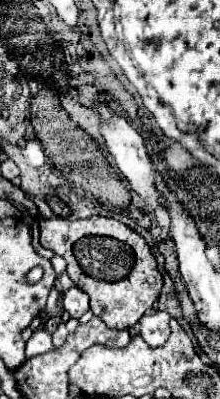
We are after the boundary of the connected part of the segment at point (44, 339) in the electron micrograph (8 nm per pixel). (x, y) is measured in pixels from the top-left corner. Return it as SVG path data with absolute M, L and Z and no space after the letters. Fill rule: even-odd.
M43 330L35 332L33 338L29 342L26 342L25 354L27 359L46 353L47 350L49 352L51 350L57 350L57 346L51 342L51 336L47 336ZM47 344L49 344L49 348L47 348Z

